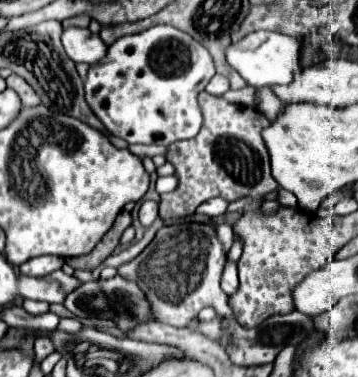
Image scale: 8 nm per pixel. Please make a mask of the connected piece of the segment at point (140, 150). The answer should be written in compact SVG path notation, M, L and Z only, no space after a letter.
M135 144L135 146L129 146L129 150L133 154L137 154L139 158L143 156L155 156L155 154L165 154L165 146L141 146L141 144Z

